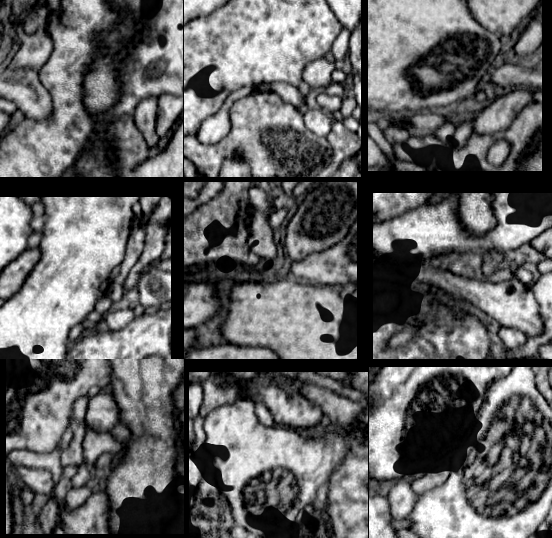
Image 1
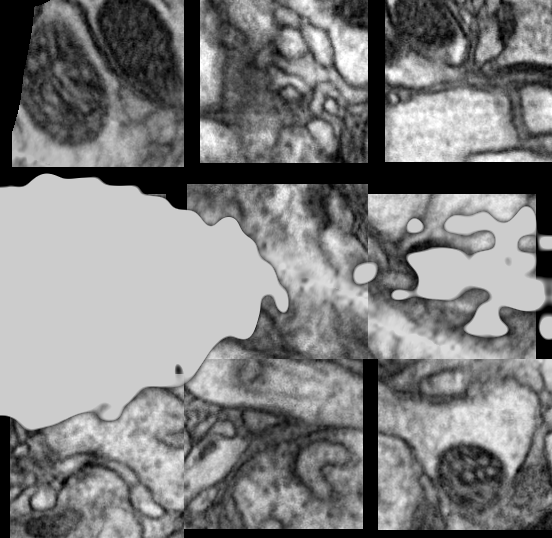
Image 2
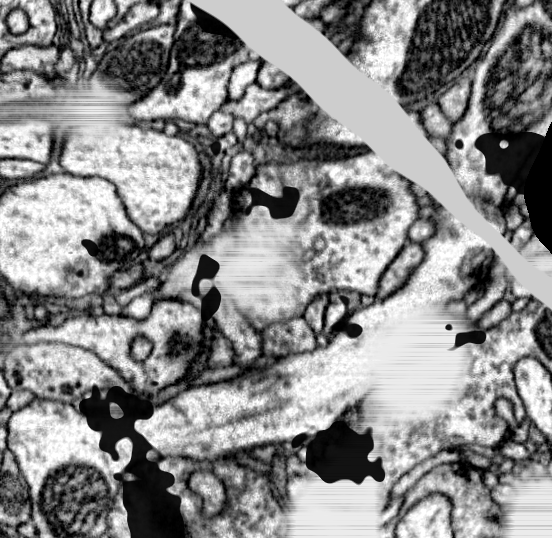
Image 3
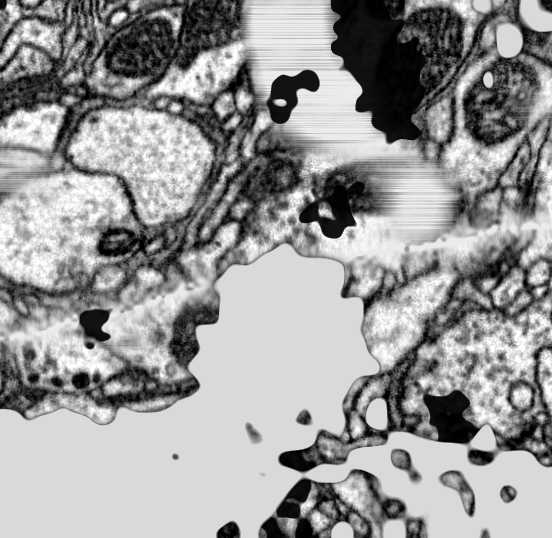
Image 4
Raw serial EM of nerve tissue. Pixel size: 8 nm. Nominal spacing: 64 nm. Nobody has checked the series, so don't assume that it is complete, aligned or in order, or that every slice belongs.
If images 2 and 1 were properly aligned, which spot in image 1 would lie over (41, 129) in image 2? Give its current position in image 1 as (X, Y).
(531, 502)

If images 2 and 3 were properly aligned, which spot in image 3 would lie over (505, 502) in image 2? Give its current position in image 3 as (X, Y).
(43, 519)

